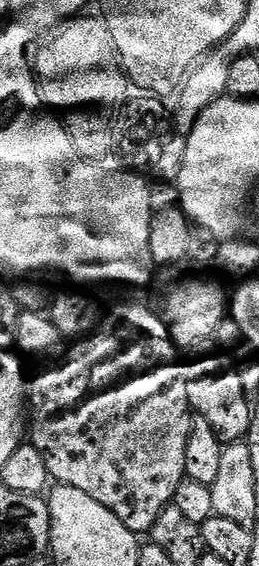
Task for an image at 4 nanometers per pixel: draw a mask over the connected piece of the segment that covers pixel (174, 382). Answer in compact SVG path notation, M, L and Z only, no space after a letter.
M119 304L115 309L108 311L103 319L99 321L99 327L89 336L76 340L70 345L67 357L60 362L56 368L40 374L36 380L32 379L29 384L29 443L41 454L45 462L45 470L48 477L56 485L64 484L73 486L73 490L82 490L89 494L96 502L101 502L131 532L136 534L150 533L157 518L174 501L177 494L177 486L185 479L185 446L189 446L189 434L193 423L193 409L189 402L189 368L179 361L180 349L171 339L167 323L163 321L162 315L143 304Z

